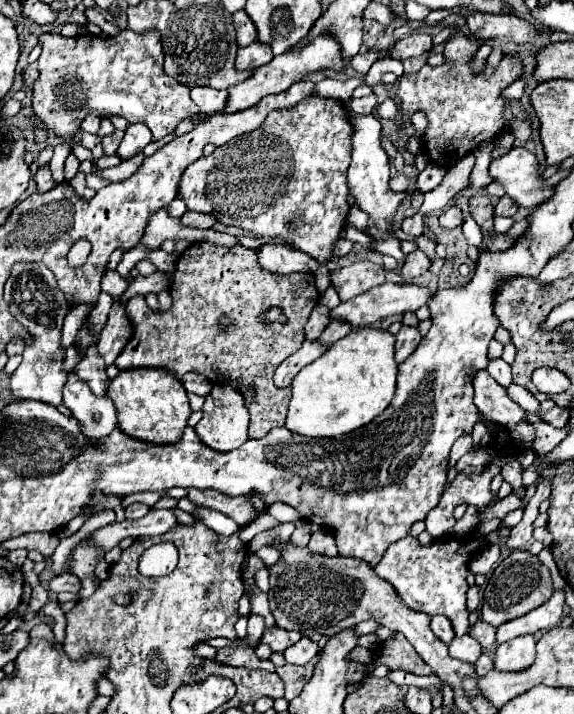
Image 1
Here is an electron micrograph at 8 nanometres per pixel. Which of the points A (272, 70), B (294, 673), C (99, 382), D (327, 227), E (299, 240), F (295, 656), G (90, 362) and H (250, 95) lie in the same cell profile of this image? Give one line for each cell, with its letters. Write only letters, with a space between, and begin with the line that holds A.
A H
B
C G
D E
F

